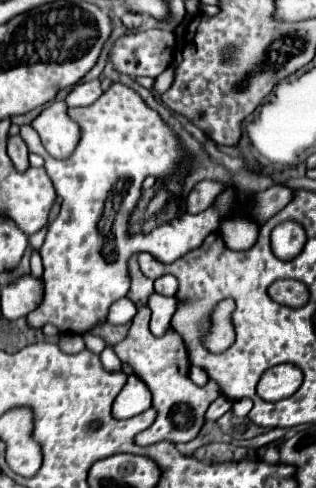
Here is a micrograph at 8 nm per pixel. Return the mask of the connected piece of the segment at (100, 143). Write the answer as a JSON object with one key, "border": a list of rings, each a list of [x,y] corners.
{"border":[[[112,84],[94,104],[90,104],[90,106],[84,106],[84,108],[68,108],[68,116],[70,116],[70,120],[74,120],[78,126],[80,126],[80,140],[78,140],[78,146],[74,148],[74,152],[66,158],[66,160],[56,160],[56,158],[52,158],[52,156],[48,156],[48,152],[44,150],[44,146],[40,144],[40,136],[38,136],[38,132],[30,126],[30,124],[24,124],[22,126],[22,130],[20,130],[20,136],[24,138],[24,142],[28,144],[28,148],[30,148],[30,152],[34,152],[34,154],[40,154],[42,158],[44,158],[44,168],[46,168],[46,172],[48,172],[48,176],[52,178],[52,182],[54,182],[54,188],[56,188],[56,194],[62,198],[62,206],[60,206],[60,214],[58,214],[58,218],[48,226],[48,234],[46,234],[46,240],[44,240],[44,244],[42,244],[42,248],[40,248],[40,254],[42,254],[42,262],[44,262],[44,274],[42,274],[42,278],[44,278],[44,282],[46,282],[46,296],[44,296],[44,302],[42,302],[42,306],[40,308],[36,308],[32,314],[28,314],[26,316],[26,322],[28,322],[28,326],[30,328],[42,328],[44,324],[54,324],[58,330],[60,330],[60,334],[88,334],[88,332],[92,332],[94,328],[98,328],[98,326],[102,326],[102,324],[106,324],[106,316],[108,316],[108,308],[112,306],[112,302],[116,302],[118,298],[122,298],[122,296],[126,296],[128,294],[128,290],[130,290],[130,276],[128,276],[128,260],[132,258],[132,254],[147,252],[153,255],[155,258],[158,258],[160,262],[174,262],[174,260],[178,260],[178,258],[182,258],[186,252],[190,252],[190,250],[196,250],[198,246],[200,246],[200,242],[202,240],[206,240],[206,236],[208,234],[212,234],[212,232],[216,232],[220,226],[220,220],[218,220],[218,210],[214,208],[214,206],[209,207],[204,212],[200,212],[200,214],[196,215],[182,215],[180,218],[176,218],[176,220],[172,220],[170,224],[164,224],[164,226],[160,226],[160,228],[156,228],[154,232],[150,232],[150,234],[146,234],[146,236],[142,236],[142,234],[130,234],[128,232],[128,220],[130,220],[130,214],[134,212],[134,208],[136,208],[136,204],[138,204],[138,200],[140,200],[140,196],[142,196],[142,182],[144,182],[144,178],[146,176],[154,176],[156,179],[162,179],[166,182],[166,186],[168,186],[168,190],[170,190],[171,194],[174,197],[178,197],[180,192],[182,192],[183,184],[182,178],[184,178],[184,168],[180,166],[180,162],[182,162],[182,150],[180,150],[180,144],[178,144],[178,138],[176,138],[176,134],[162,122],[162,118],[152,110],[152,108],[148,108],[144,102],[142,102],[142,98],[132,90],[132,88],[128,88],[128,86],[124,86],[124,84]]]}

